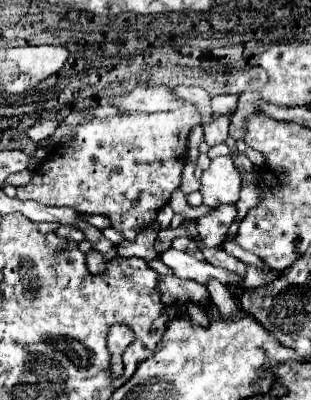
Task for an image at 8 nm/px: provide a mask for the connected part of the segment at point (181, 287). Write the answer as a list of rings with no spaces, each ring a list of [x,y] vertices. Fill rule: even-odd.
[[[176,275],[160,277],[156,291],[160,293],[160,299],[164,305],[184,305],[186,301],[196,301],[204,305],[210,299],[208,289],[204,285],[190,279],[180,279]]]

